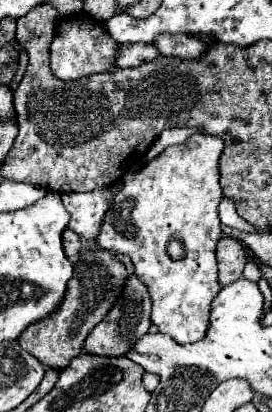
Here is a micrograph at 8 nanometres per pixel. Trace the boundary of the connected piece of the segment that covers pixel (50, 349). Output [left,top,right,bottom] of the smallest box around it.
[19,248,127,370]

